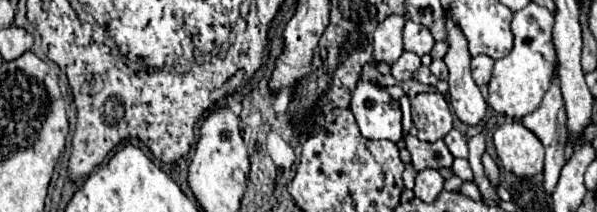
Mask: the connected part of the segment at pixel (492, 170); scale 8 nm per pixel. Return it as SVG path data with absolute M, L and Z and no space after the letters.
M489 153L483 155L483 167L485 167L485 173L487 173L489 181L491 181L491 187L497 187L501 175L499 175L499 167L497 167L497 163L491 159Z

